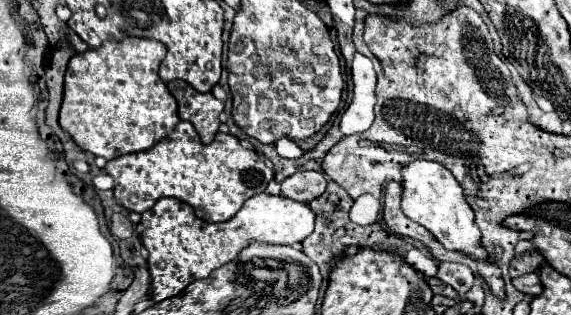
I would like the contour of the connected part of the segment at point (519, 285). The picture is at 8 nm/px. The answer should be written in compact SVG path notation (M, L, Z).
M536 273L516 277L516 279L512 279L512 283L514 283L514 287L516 287L520 293L524 293L524 295L532 295L532 297L534 297L536 293L542 291L542 283L540 283L540 279L538 279Z

